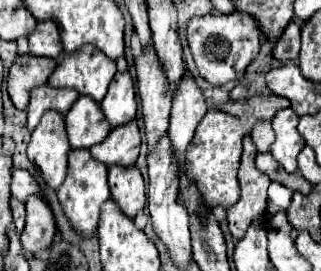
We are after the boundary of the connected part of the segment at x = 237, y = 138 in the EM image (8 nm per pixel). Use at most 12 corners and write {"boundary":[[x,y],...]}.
{"boundary":[[255,96],[247,116],[207,110],[189,144],[203,202],[239,198],[241,142],[289,100]]}

